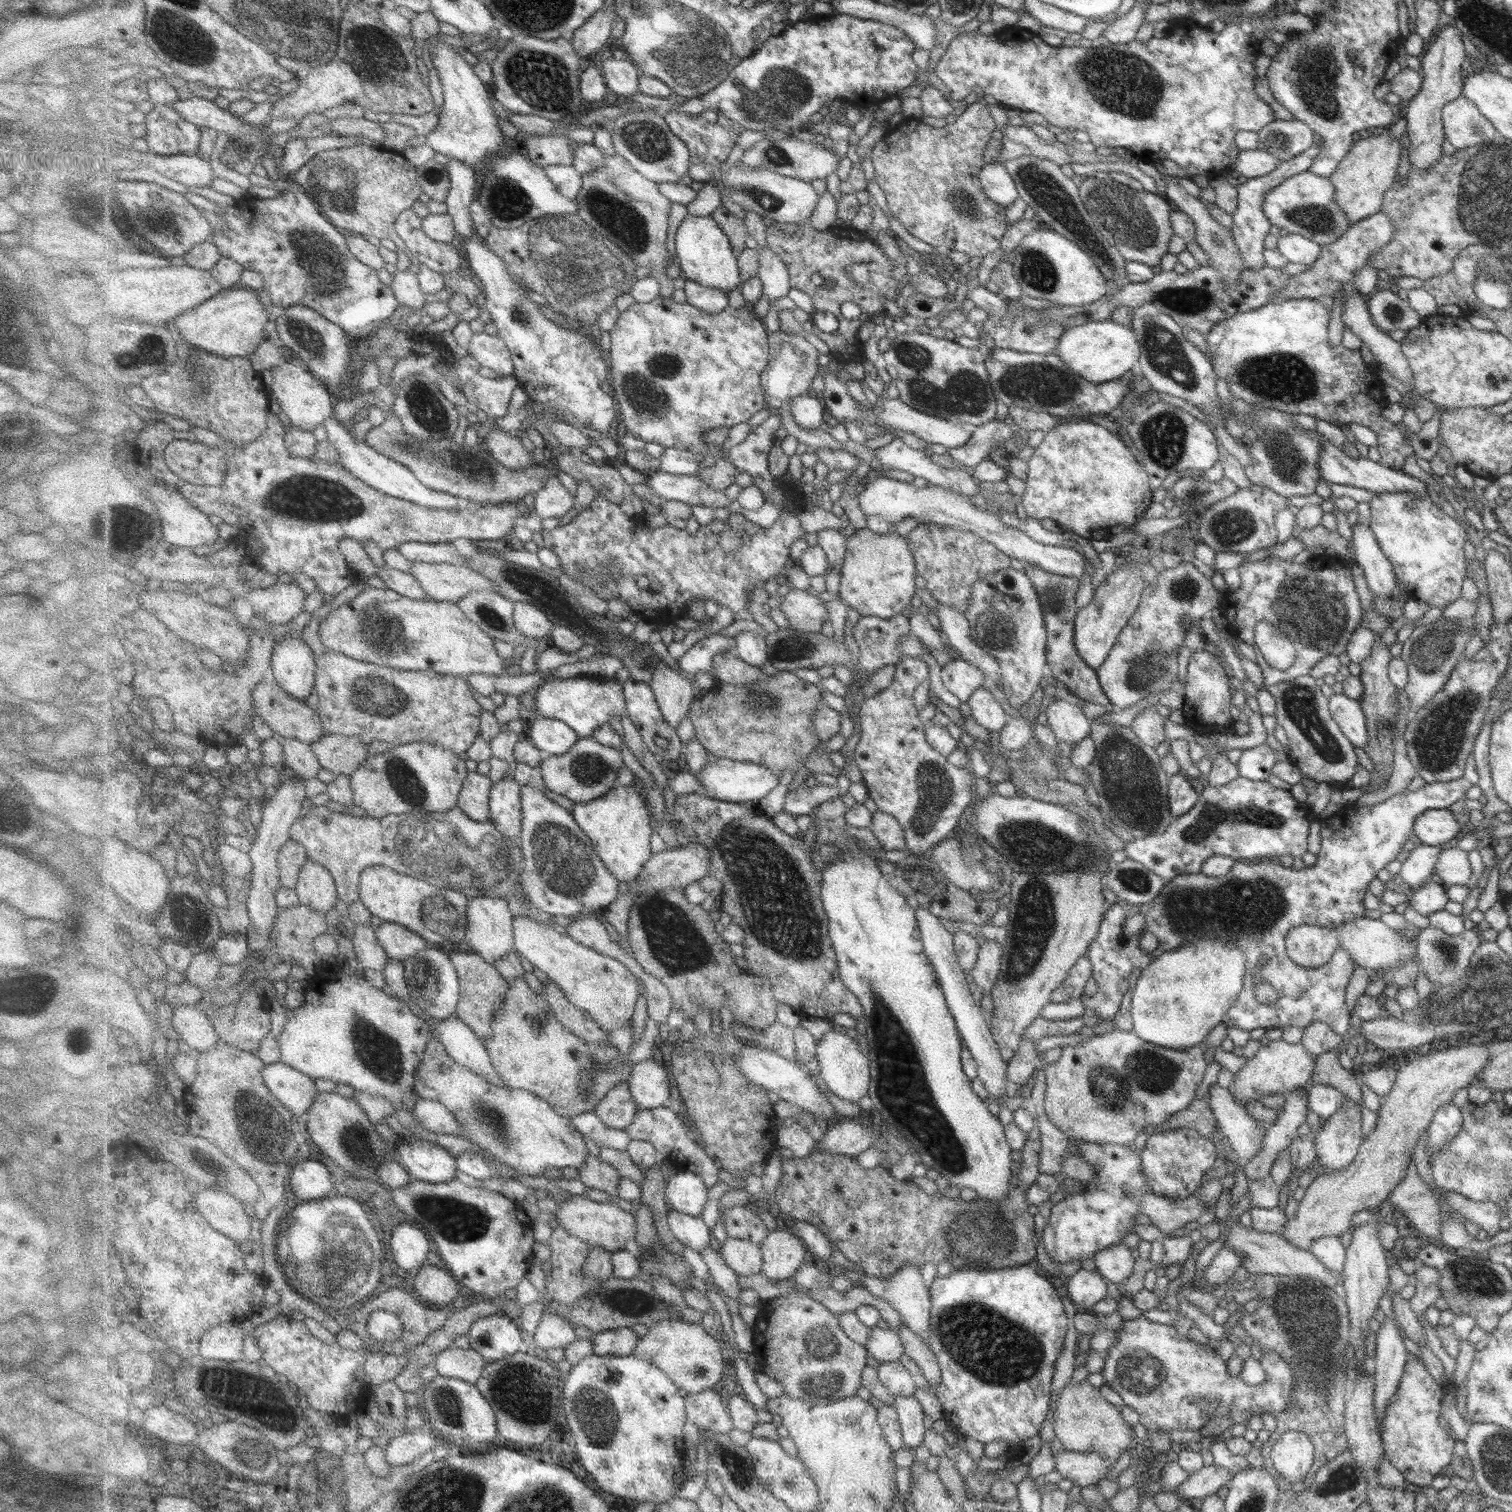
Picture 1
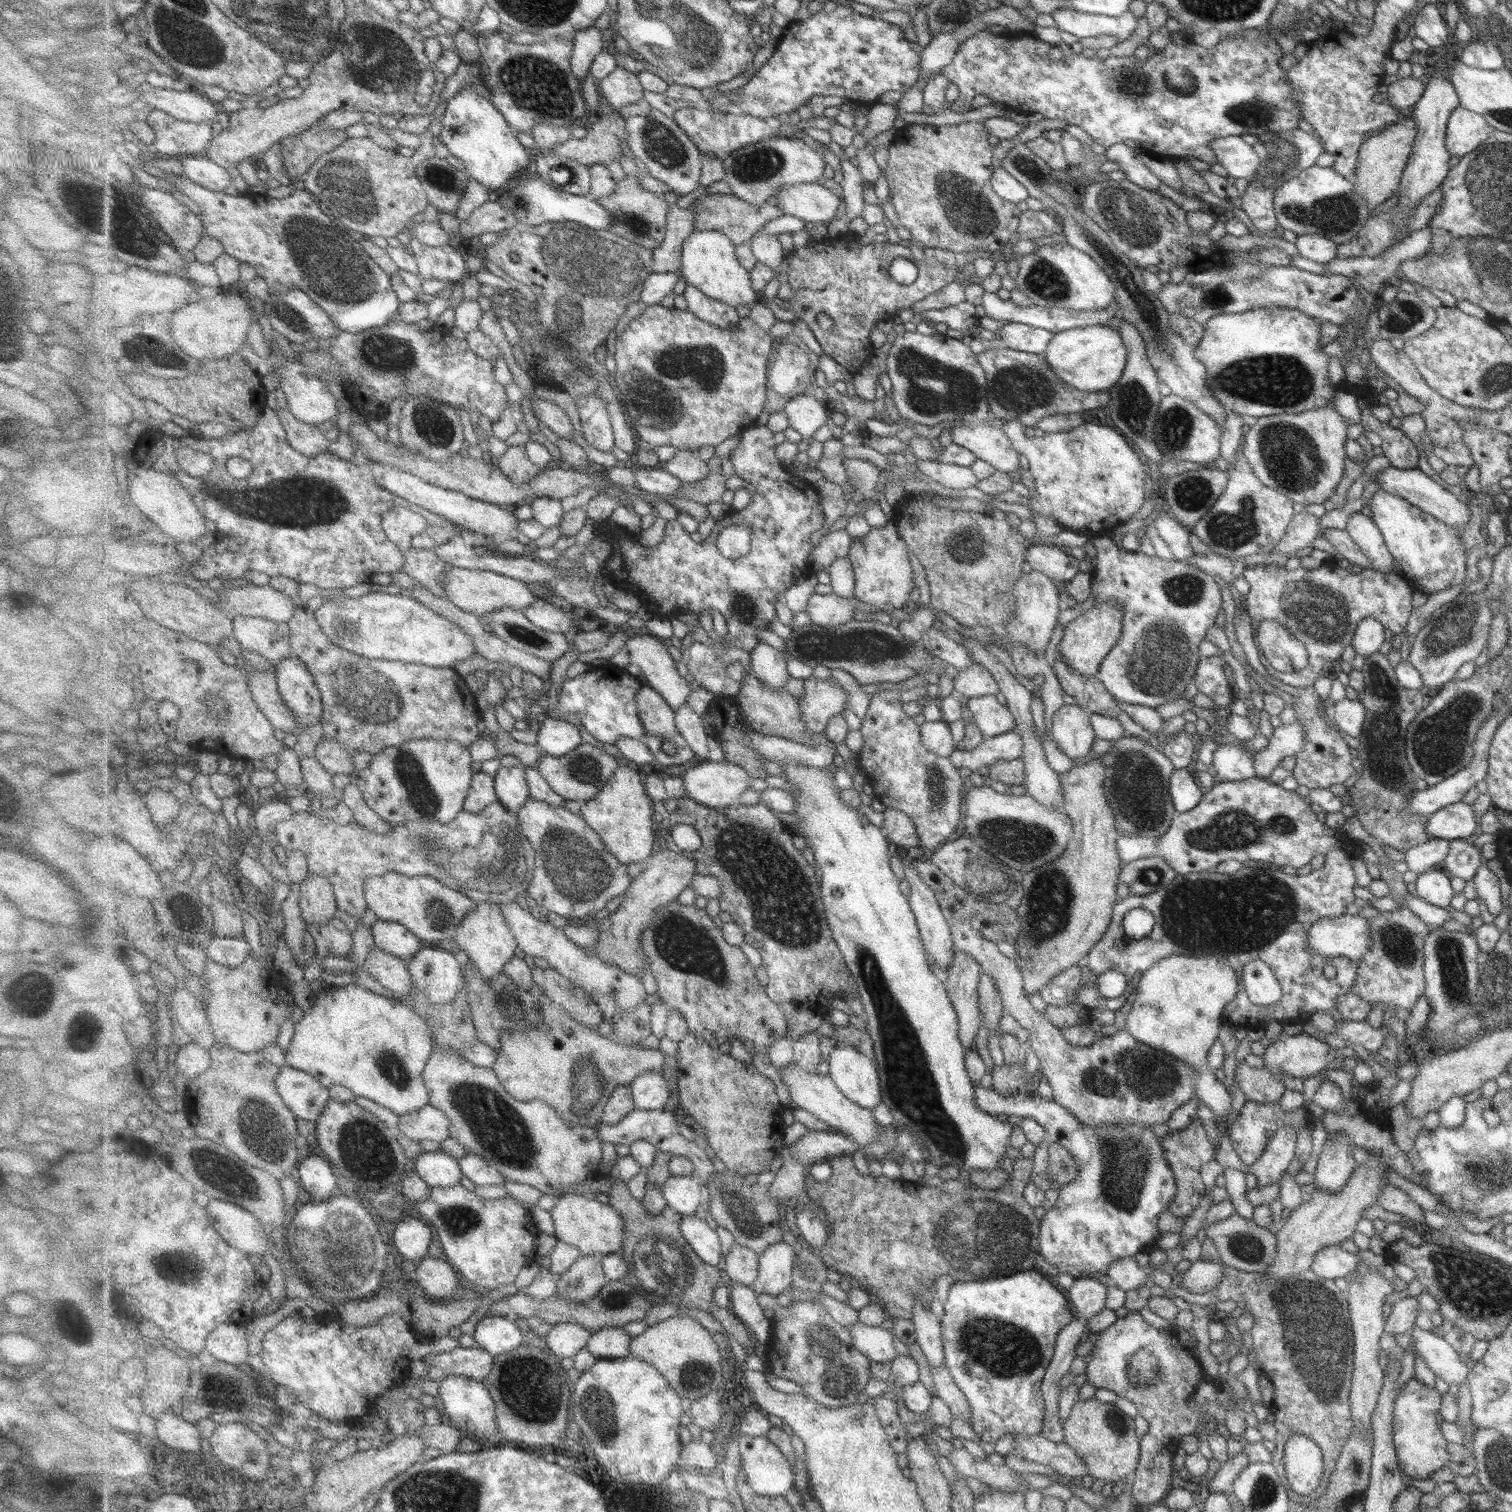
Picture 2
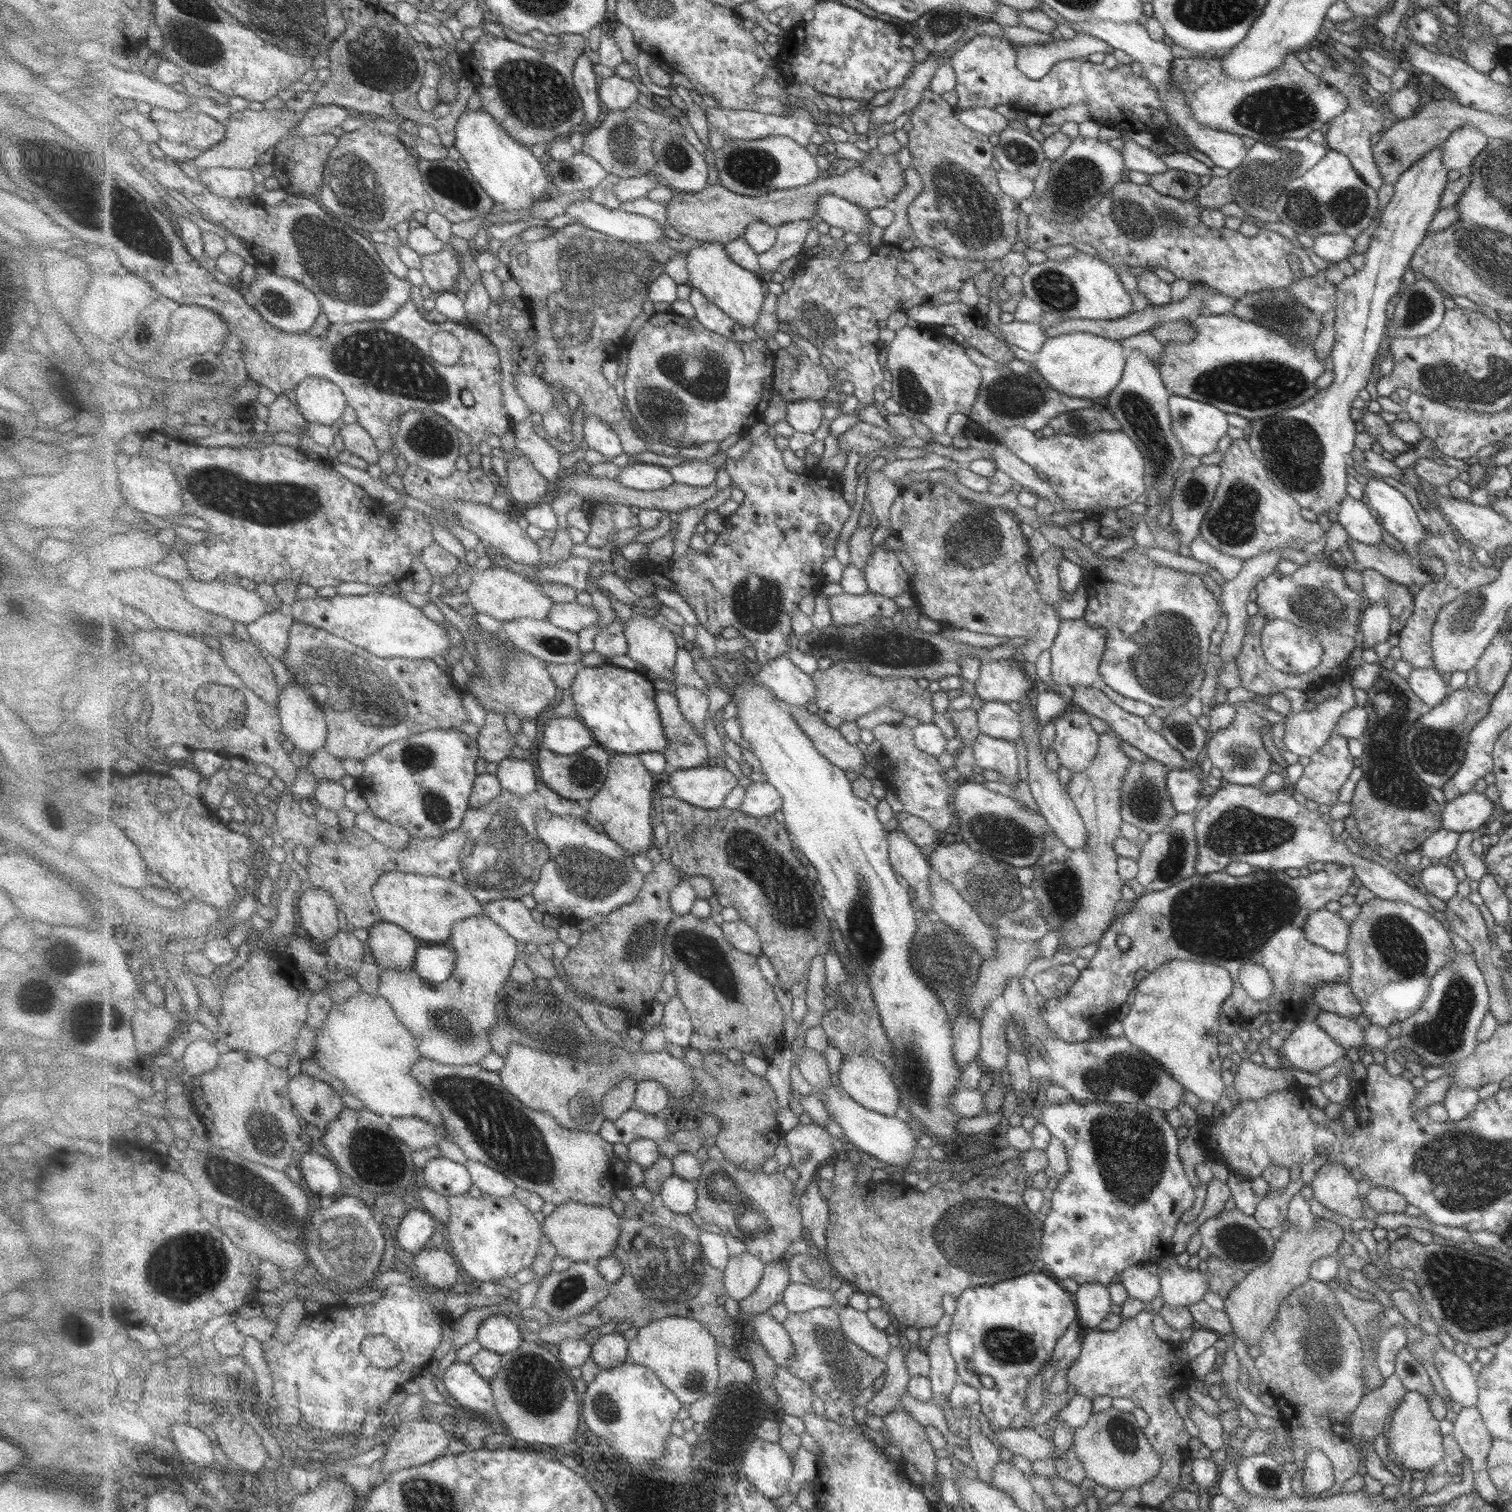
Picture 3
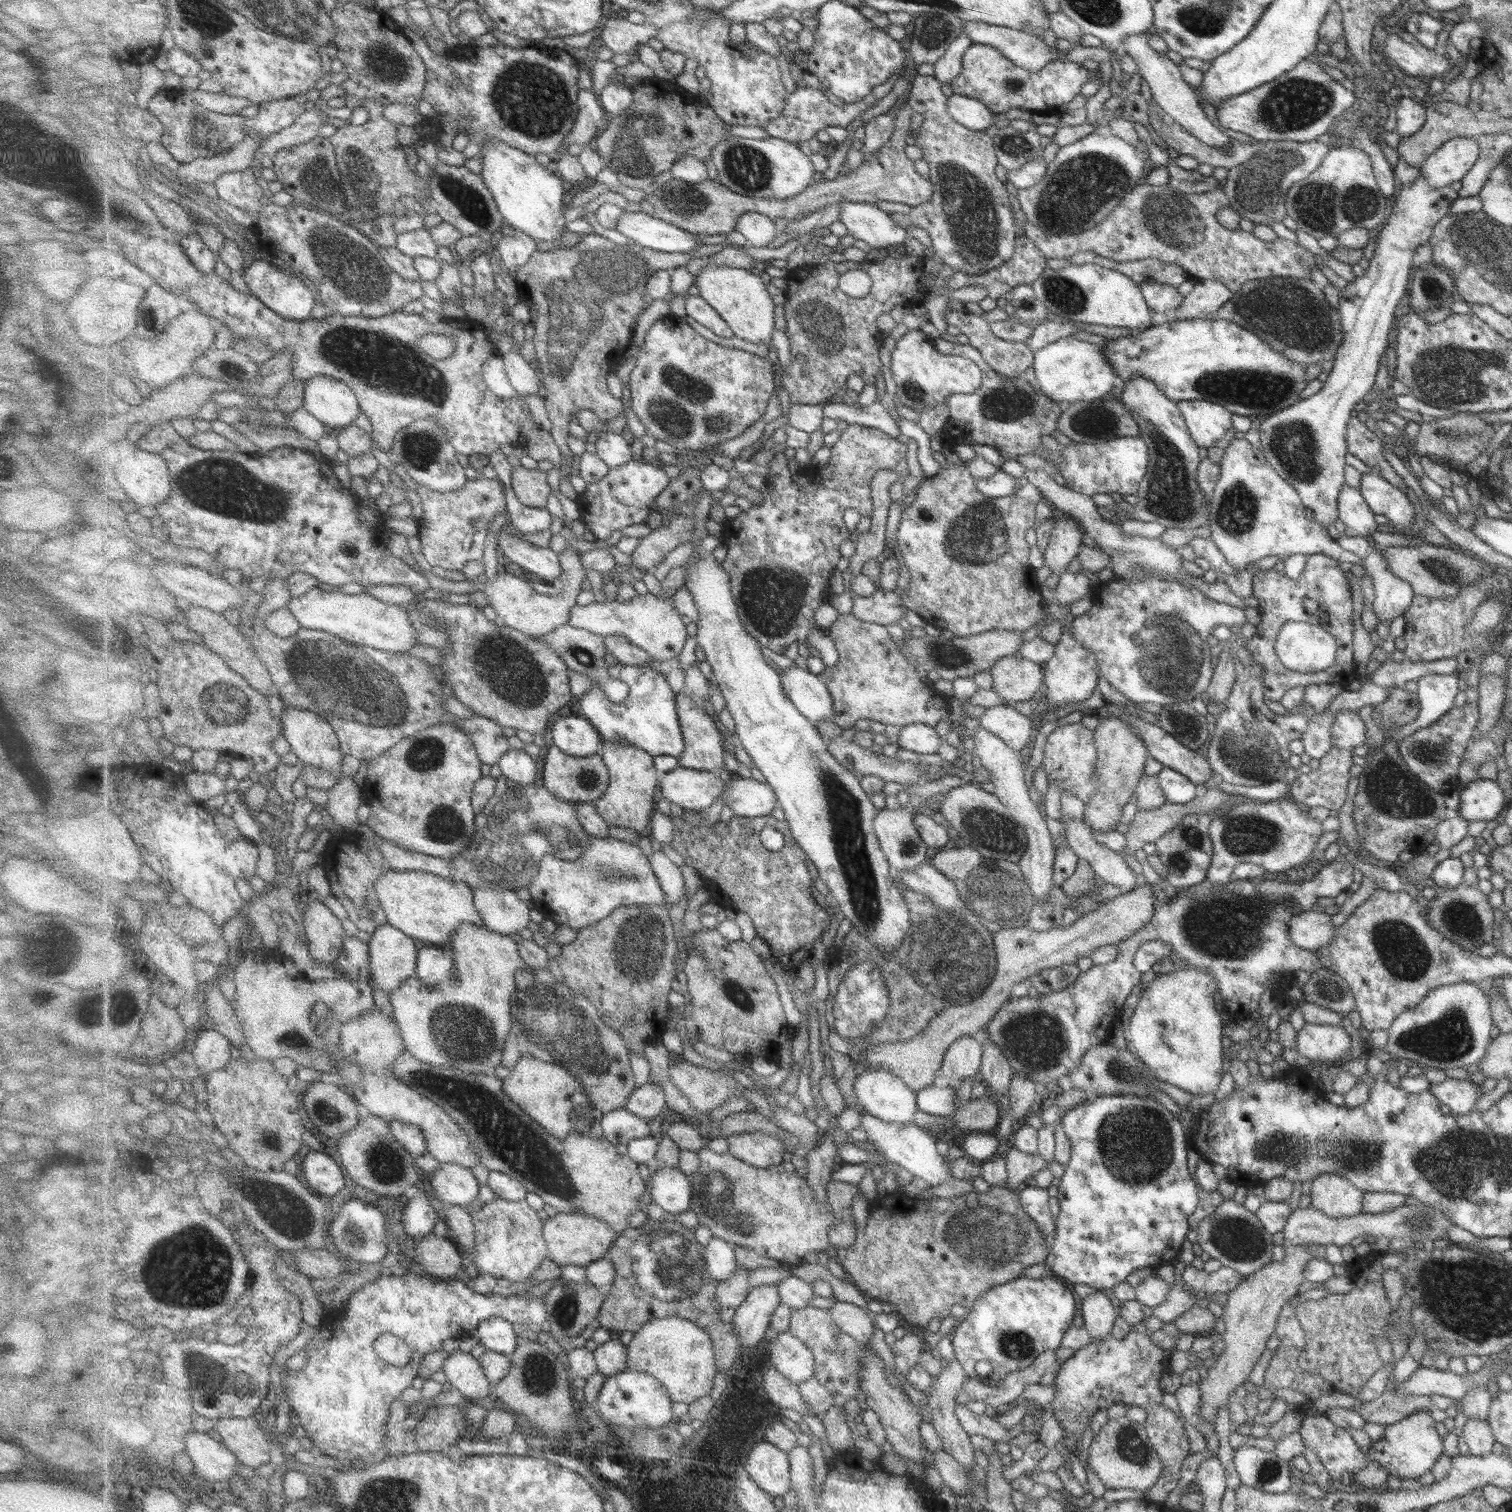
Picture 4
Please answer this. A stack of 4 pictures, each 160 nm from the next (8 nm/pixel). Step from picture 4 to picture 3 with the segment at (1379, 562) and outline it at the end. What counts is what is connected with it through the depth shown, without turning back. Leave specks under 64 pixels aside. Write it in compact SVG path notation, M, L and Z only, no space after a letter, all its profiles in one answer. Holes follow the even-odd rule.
M1379 599L1363 611L1358 628L1361 630L1362 642L1366 648L1374 647L1378 642L1385 641L1391 634L1389 626L1391 616L1387 608L1386 602Z

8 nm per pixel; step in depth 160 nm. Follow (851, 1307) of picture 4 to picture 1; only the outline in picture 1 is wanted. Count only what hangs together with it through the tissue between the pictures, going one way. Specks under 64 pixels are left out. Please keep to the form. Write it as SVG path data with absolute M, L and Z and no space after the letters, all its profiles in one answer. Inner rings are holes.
M888 1328L871 1329L869 1342L865 1346L868 1354L879 1364L899 1362L899 1358L905 1353L900 1335Z

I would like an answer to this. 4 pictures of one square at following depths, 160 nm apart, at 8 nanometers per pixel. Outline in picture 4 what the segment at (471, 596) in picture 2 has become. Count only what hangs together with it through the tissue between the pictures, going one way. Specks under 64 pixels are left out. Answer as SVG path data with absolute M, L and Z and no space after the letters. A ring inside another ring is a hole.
M566 547L565 550L557 554L563 569L559 580L559 592L557 594L539 594L534 589L533 583L505 573L493 577L481 584L481 590L485 594L488 604L496 612L496 622L505 624L515 630L523 631L531 637L541 638L561 626L566 626L570 622L570 611L577 606L578 596L580 595L581 584L587 580L585 567L582 558L575 547Z

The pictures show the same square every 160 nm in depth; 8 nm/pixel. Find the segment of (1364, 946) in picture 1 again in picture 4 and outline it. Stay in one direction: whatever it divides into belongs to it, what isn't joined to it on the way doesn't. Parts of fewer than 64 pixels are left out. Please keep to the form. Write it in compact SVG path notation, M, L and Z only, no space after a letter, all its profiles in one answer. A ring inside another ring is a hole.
M1303 911L1294 914L1287 923L1287 936L1299 949L1315 951L1331 944L1334 928L1330 916L1319 911Z

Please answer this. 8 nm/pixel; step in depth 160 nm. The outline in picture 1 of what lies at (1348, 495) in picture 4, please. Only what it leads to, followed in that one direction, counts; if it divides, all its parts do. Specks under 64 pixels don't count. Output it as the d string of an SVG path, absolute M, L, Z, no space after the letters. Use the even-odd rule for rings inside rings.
M1366 522L1352 526L1350 546L1353 562L1363 571L1367 588L1374 599L1386 599L1397 587L1391 563L1381 552Z

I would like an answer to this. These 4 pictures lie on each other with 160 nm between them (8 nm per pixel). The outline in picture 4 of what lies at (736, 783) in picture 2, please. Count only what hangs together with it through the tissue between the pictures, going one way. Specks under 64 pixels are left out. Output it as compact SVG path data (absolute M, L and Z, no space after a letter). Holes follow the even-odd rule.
M679 766L661 775L659 788L676 810L699 813L707 811L723 795L728 779L724 773Z

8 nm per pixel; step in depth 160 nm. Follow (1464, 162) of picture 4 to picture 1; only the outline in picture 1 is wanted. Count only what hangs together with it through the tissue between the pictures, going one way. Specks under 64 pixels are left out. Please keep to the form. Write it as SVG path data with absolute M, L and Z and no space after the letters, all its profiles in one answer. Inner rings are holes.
M1462 95L1442 106L1440 113L1443 136L1457 150L1489 141L1496 134L1494 126Z

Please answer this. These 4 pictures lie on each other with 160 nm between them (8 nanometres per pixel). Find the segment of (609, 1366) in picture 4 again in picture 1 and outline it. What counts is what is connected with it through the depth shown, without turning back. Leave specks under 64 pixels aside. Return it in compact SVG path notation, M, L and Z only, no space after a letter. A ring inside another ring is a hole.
M617 1328L595 1334L591 1341L594 1344L594 1354L603 1356L634 1355L635 1347L641 1340L632 1328Z

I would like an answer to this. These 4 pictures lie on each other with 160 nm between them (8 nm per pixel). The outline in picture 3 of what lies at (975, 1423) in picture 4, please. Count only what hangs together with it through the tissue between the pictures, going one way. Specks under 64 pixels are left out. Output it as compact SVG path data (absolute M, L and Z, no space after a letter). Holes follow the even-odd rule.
M1017 1428L1013 1430L999 1430L995 1438L1005 1449L1010 1449L1013 1455L1019 1454L1027 1458L1029 1462L1046 1458L1059 1458L1054 1454L1053 1442L1038 1436L1029 1428Z

